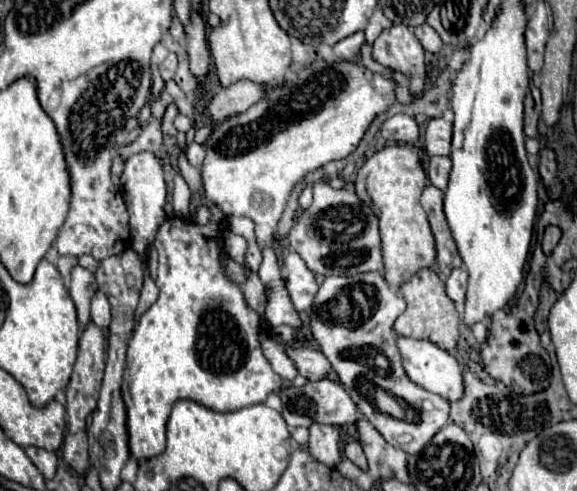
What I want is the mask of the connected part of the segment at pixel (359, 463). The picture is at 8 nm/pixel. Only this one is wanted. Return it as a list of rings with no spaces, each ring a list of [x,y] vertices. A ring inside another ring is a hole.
[[[352,441],[352,443],[348,443],[348,445],[344,447],[344,457],[350,459],[350,461],[352,461],[356,467],[360,467],[362,471],[368,469],[368,463],[366,463],[366,457],[364,457],[364,453],[362,453],[362,447],[360,447],[360,443],[356,443],[356,441]]]

